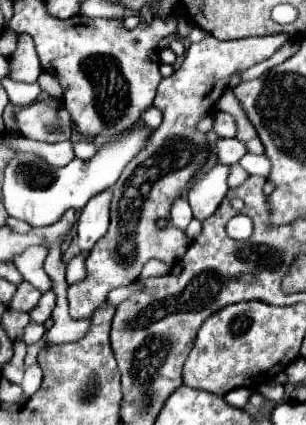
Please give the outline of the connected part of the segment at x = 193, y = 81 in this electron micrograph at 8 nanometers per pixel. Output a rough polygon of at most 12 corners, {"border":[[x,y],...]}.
{"border":[[283,33],[193,43],[159,83],[163,123],[111,187],[73,319],[189,247],[171,203],[211,155],[197,123]]}

